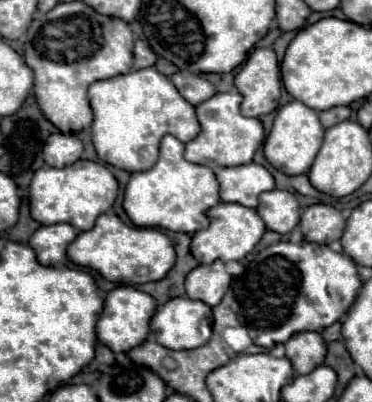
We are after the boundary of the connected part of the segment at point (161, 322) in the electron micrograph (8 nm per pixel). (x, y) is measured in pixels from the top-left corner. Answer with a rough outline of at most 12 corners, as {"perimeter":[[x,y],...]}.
{"perimeter":[[171,298],[153,314],[165,348],[199,348],[211,338],[211,308]]}

